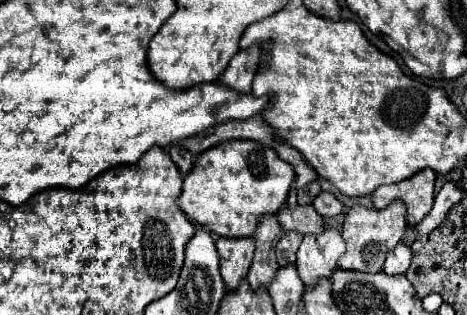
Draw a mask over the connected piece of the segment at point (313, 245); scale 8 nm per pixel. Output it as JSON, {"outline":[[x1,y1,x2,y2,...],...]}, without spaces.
{"outline":[[325,227,317,235,305,235,297,251,297,271,301,281,311,287,321,277,331,277,337,259,345,253,345,241,337,227]]}

